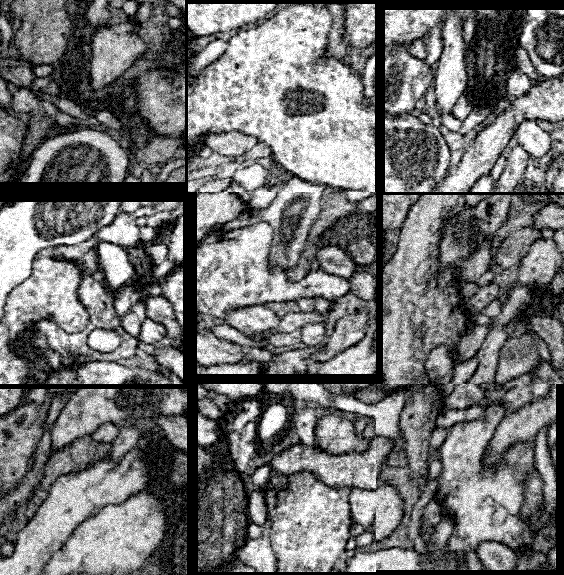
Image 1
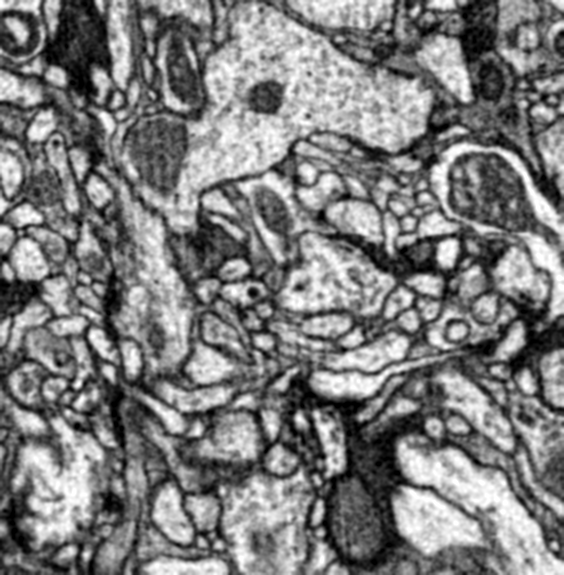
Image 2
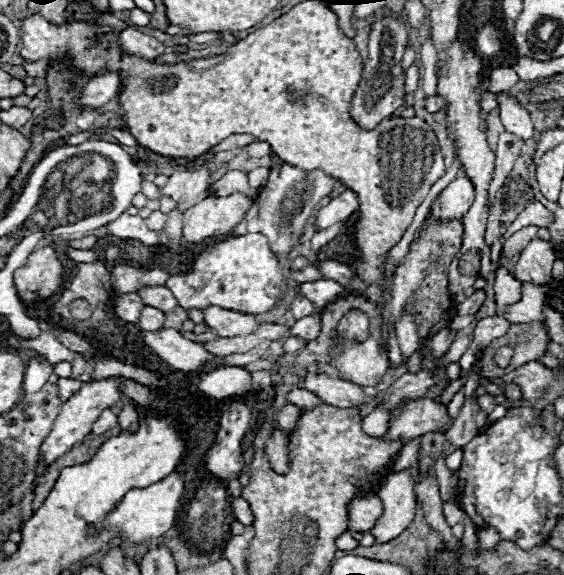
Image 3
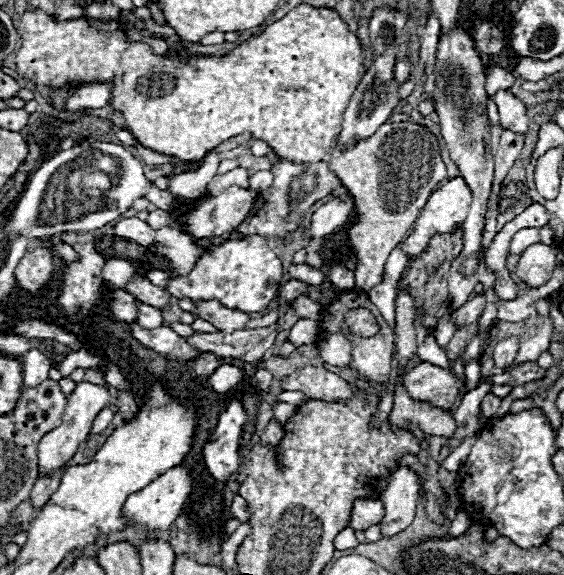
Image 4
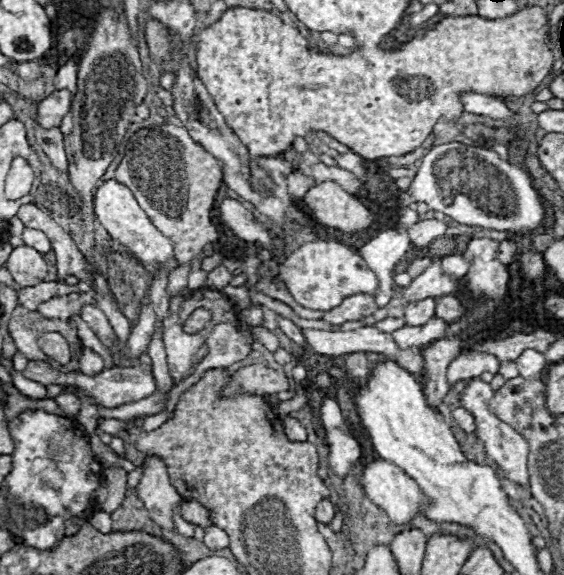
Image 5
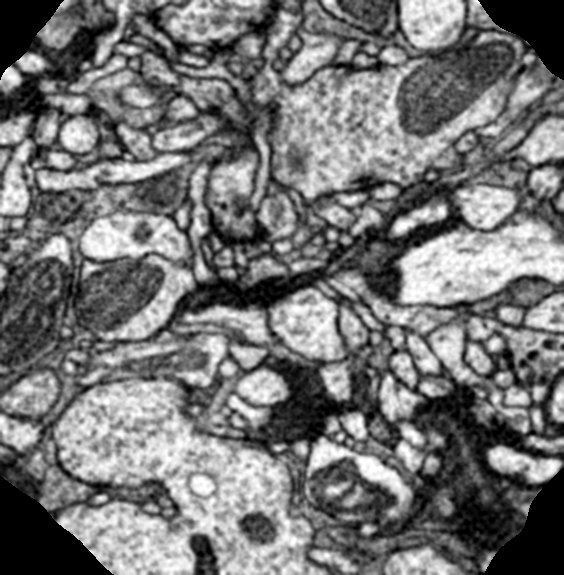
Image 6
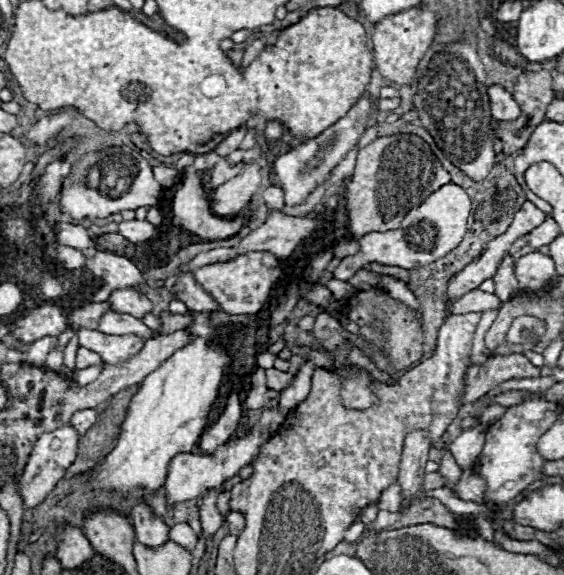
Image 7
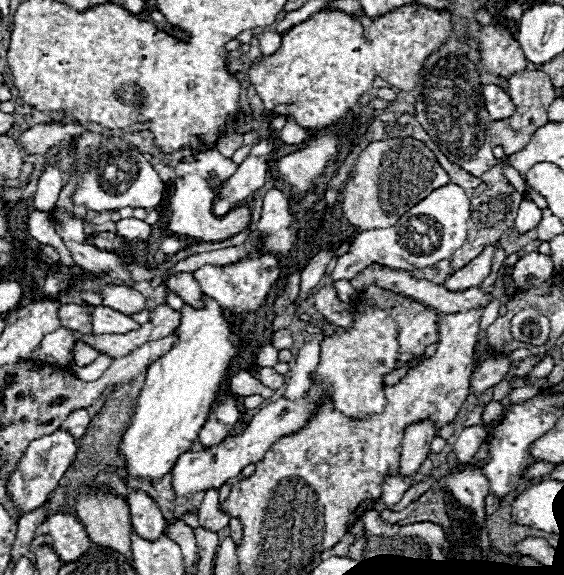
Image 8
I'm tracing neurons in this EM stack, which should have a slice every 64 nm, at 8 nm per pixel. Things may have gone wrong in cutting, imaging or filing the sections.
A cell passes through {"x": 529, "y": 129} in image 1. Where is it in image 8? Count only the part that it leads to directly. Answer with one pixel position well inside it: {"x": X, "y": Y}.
{"x": 498, "y": 102}

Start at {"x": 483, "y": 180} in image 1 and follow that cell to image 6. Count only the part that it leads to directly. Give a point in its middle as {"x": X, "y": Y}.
{"x": 133, "y": 234}

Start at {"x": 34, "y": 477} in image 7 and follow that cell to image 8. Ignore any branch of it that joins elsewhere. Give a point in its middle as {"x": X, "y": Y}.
{"x": 45, "y": 463}

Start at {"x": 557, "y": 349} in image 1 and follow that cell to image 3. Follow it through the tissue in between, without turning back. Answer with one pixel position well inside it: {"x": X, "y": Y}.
{"x": 530, "y": 310}

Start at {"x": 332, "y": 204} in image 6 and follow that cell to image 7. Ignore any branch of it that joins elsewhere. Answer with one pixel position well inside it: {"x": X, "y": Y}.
{"x": 276, "y": 379}

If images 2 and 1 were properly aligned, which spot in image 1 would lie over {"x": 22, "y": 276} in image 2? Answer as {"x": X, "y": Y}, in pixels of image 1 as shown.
{"x": 548, "y": 279}

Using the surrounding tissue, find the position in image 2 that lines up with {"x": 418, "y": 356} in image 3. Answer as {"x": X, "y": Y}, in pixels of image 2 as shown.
{"x": 145, "y": 356}

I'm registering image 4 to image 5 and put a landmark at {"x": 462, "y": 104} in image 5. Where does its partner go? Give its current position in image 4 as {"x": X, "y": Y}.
{"x": 101, "y": 104}

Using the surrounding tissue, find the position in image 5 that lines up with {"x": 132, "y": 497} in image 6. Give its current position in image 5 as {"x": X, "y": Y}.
{"x": 304, "y": 31}

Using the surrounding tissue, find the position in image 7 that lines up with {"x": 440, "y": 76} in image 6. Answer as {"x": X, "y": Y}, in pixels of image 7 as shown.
{"x": 301, "y": 551}

